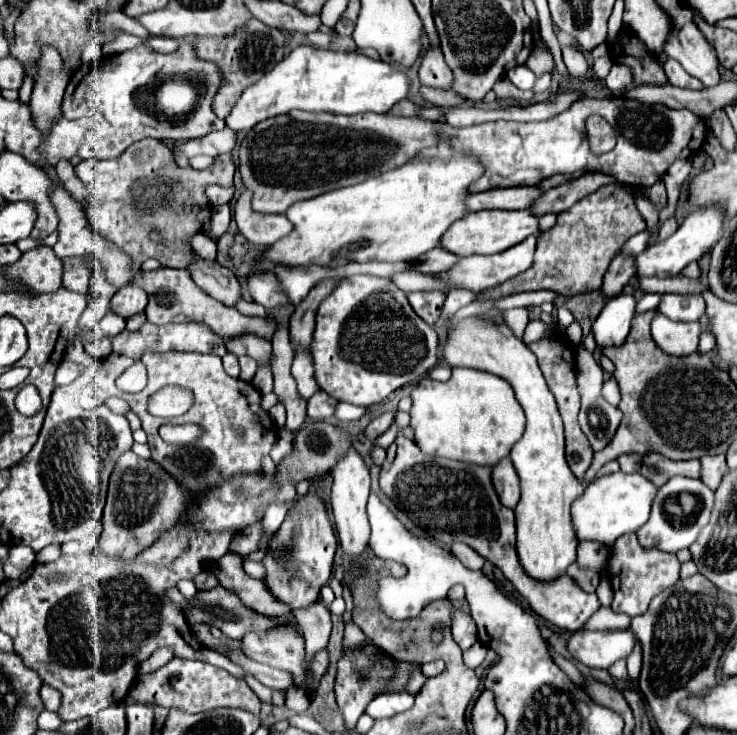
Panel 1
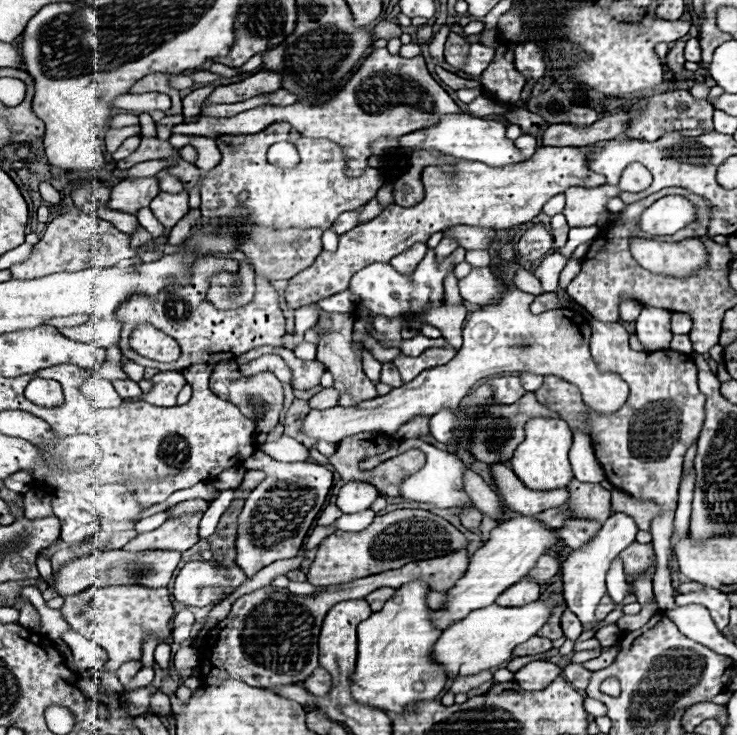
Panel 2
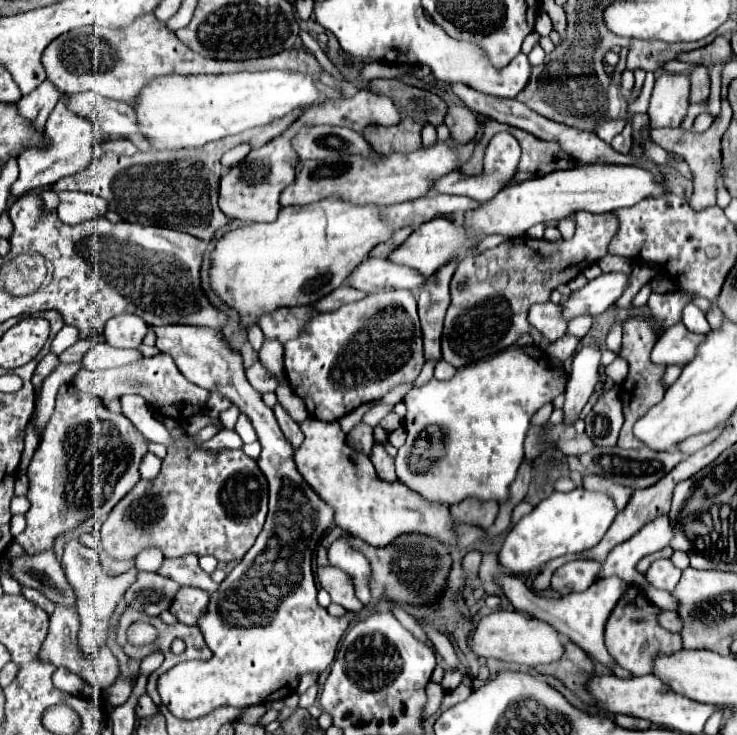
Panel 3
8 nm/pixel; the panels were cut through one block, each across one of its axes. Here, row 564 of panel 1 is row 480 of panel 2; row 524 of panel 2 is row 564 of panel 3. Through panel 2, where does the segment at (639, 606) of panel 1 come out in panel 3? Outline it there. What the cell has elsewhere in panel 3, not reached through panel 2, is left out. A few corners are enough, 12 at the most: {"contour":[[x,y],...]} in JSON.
{"contour":[[654,560],[646,580],[672,592],[680,570],[670,560]]}

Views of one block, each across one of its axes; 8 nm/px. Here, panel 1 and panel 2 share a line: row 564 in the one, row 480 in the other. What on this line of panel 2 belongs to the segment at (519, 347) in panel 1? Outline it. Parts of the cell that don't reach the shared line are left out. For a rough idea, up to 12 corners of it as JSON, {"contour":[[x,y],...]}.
{"contour":[[562,418],[524,426],[512,470],[532,490],[574,478]]}

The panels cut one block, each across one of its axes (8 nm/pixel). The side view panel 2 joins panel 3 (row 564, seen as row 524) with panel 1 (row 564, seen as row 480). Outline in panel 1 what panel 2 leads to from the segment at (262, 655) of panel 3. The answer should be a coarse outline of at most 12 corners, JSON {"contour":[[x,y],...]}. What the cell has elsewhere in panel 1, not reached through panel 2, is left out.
{"contour":[[298,496],[272,536],[264,584],[290,612],[318,602],[336,536]]}

